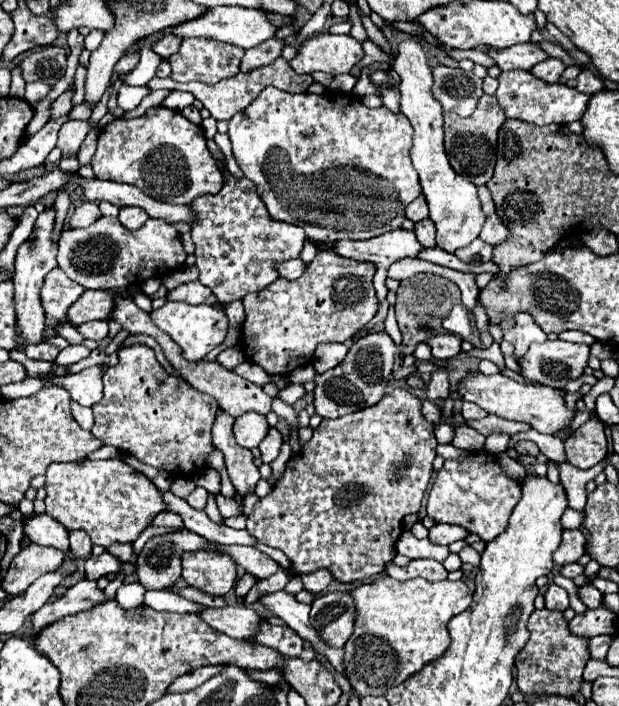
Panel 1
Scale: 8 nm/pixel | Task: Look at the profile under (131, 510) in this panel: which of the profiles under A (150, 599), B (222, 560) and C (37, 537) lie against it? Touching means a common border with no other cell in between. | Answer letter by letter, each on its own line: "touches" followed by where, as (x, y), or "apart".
A: apart
B: apart
C: touches (58, 521)

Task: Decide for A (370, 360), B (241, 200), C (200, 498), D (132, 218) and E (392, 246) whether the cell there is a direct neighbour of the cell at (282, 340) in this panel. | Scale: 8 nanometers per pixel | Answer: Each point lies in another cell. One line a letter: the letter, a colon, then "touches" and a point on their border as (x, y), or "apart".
A: touches (299, 366)
B: touches (259, 291)
C: apart
D: apart
E: touches (358, 260)

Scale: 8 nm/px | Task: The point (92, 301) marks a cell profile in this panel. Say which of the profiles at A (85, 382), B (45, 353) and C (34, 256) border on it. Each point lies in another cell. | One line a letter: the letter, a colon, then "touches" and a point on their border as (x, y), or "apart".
A: apart
B: apart
C: apart

